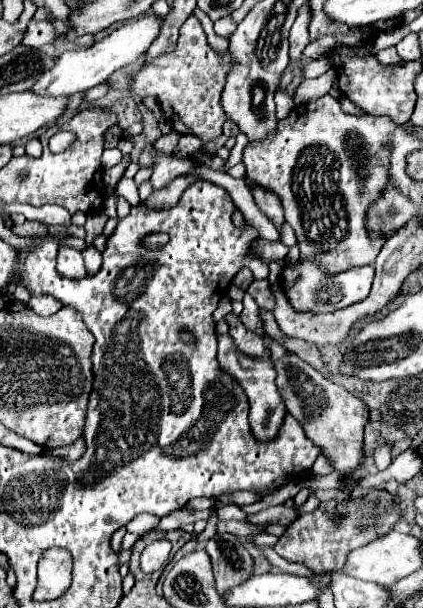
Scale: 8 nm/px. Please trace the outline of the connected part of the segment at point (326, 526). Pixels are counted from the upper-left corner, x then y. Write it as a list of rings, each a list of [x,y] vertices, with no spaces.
[[[372,491],[366,497],[358,497],[358,501],[346,501],[346,505],[350,507],[350,513],[344,515],[340,523],[334,523],[330,515],[336,507],[334,501],[324,503],[312,513],[300,515],[290,525],[290,529],[278,539],[278,543],[274,545],[274,551],[288,561],[304,563],[316,573],[342,569],[346,555],[352,549],[370,543],[370,539],[374,537],[382,537],[382,533],[388,533],[394,527],[394,523],[400,519],[400,513],[402,513],[402,507],[394,503],[394,499],[386,491]]]

